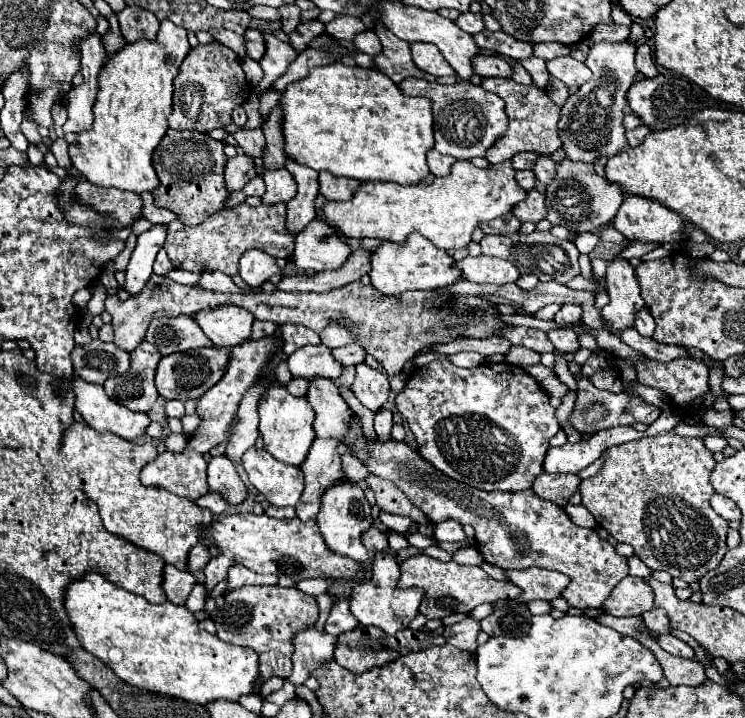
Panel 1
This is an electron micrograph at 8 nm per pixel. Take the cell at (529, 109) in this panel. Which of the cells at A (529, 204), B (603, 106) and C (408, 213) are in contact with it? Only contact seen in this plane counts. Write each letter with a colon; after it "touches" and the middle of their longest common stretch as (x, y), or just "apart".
A: apart
B: touches (558, 128)
C: touches (500, 162)

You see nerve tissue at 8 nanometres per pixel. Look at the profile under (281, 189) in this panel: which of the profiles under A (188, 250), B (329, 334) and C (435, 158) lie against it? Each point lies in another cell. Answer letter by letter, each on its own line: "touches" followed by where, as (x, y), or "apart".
A: touches (274, 205)
B: apart
C: apart

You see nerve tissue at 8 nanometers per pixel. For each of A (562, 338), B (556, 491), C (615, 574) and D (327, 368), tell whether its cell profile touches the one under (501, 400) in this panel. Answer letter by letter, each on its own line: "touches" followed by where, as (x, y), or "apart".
A: apart
B: touches (535, 479)
C: touches (464, 482)
D: apart

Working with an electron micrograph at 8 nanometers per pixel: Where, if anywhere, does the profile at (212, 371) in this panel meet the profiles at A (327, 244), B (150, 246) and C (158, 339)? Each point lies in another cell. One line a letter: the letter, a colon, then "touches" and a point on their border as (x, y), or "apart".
A: apart
B: apart
C: touches (188, 350)

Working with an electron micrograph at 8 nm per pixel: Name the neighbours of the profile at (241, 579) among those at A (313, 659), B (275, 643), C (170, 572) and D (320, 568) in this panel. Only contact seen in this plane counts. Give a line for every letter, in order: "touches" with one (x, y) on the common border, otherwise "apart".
A: apart
B: touches (252, 585)
C: apart
D: touches (256, 572)

